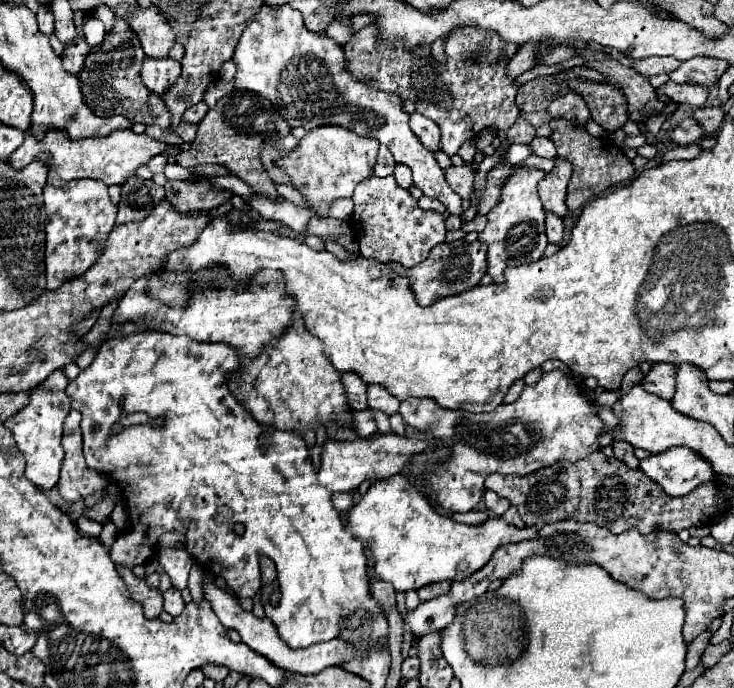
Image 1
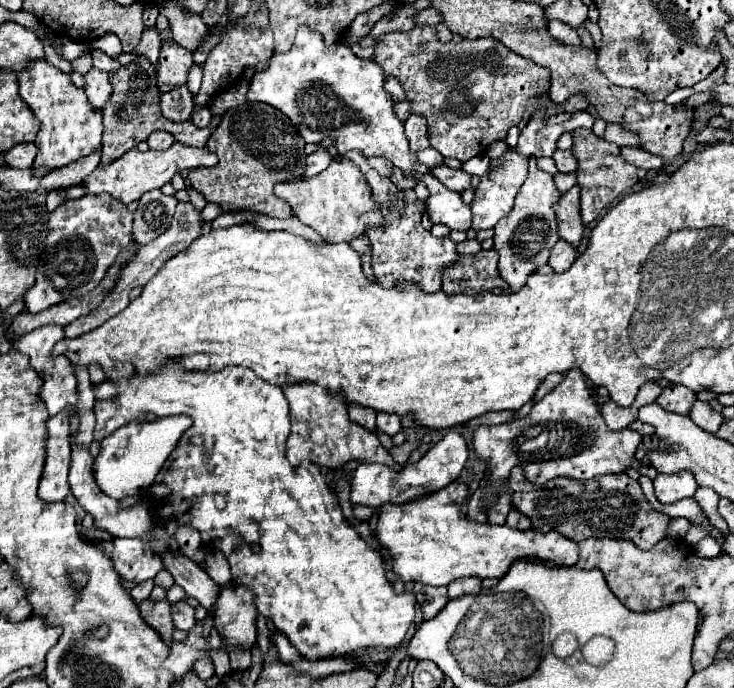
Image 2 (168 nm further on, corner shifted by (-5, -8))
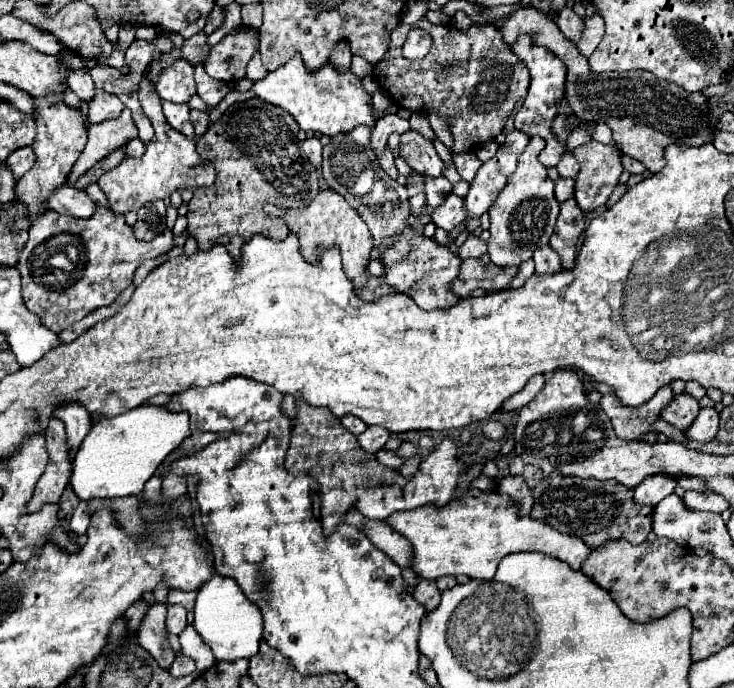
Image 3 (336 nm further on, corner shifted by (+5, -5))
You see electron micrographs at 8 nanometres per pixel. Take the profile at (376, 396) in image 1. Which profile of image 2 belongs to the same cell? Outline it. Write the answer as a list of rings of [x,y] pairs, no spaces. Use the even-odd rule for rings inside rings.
[[[378,411],[378,423],[376,427],[388,435],[396,435],[398,431],[402,431],[402,425],[400,425],[400,417],[394,415],[394,413],[382,413]]]

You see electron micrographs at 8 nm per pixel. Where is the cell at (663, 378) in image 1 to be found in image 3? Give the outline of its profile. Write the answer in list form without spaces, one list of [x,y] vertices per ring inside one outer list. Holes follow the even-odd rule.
[[[680,394],[664,408],[662,418],[678,430],[688,430],[692,420],[696,420],[698,410],[700,410],[700,404],[696,398],[688,394]]]

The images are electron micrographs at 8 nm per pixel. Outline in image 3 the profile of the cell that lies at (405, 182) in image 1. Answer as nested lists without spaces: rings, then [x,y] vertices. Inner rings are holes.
[[[386,148],[380,156],[378,156],[378,162],[380,162],[380,166],[382,166],[382,170],[390,176],[390,178],[396,178],[398,176],[398,172],[396,172],[396,166],[394,166],[394,156],[392,156],[392,152]]]

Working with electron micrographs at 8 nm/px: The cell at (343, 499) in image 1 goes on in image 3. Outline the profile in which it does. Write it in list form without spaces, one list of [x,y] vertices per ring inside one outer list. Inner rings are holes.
[[[368,520],[364,522],[364,532],[366,536],[388,556],[392,558],[400,568],[412,568],[412,564],[408,564],[408,560],[412,560],[412,544],[408,544],[408,540],[404,540],[396,530],[392,530],[388,524],[384,522],[376,522],[376,520]]]

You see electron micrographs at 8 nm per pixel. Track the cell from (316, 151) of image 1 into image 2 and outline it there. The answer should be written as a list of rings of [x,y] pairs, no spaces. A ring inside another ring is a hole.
[[[334,157],[330,165],[314,177],[298,179],[298,181],[286,181],[274,187],[274,195],[288,201],[296,217],[312,227],[316,233],[320,233],[328,243],[340,243],[350,241],[366,231],[366,227],[378,227],[382,225],[380,205],[372,199],[370,185],[360,171],[358,165],[346,159]]]

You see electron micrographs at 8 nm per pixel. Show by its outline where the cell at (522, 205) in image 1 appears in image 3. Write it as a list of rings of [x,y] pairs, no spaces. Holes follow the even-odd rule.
[[[532,136],[526,150],[518,156],[518,166],[512,176],[508,176],[504,192],[500,192],[496,204],[488,210],[492,234],[488,240],[488,256],[496,266],[520,266],[524,260],[532,258],[536,248],[548,246],[554,232],[560,204],[554,198],[554,182],[548,178],[546,168],[538,160],[542,150],[544,140],[540,136]]]

